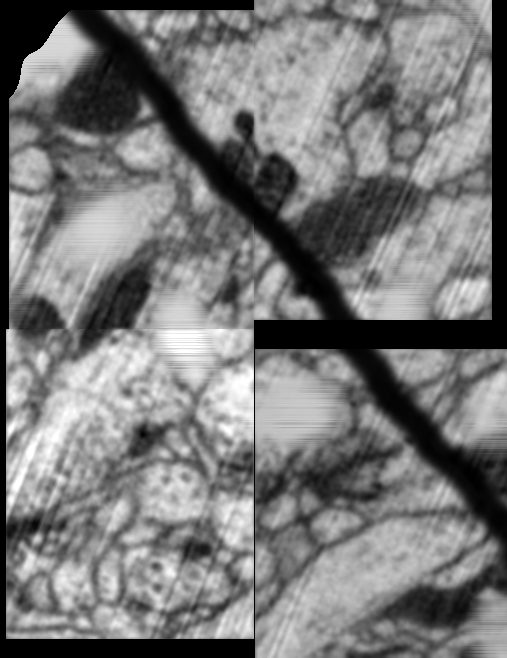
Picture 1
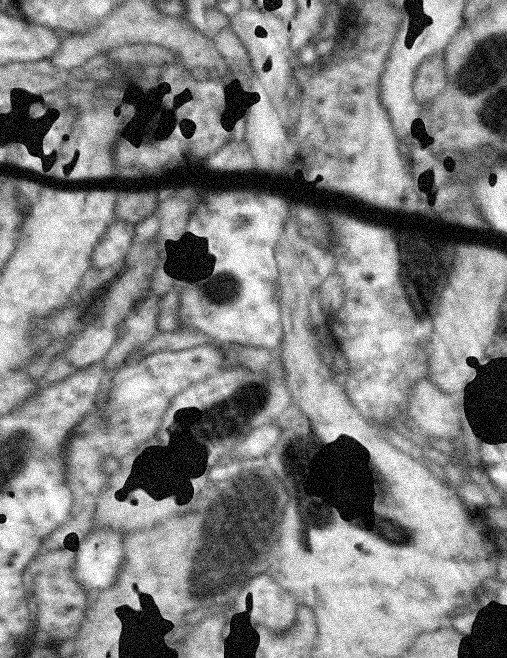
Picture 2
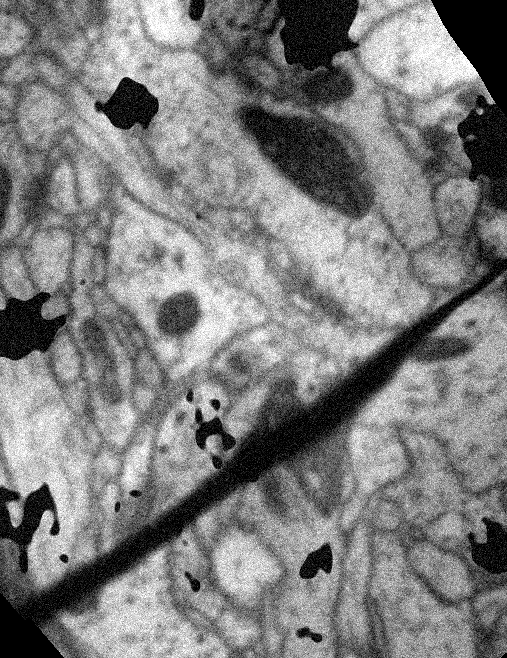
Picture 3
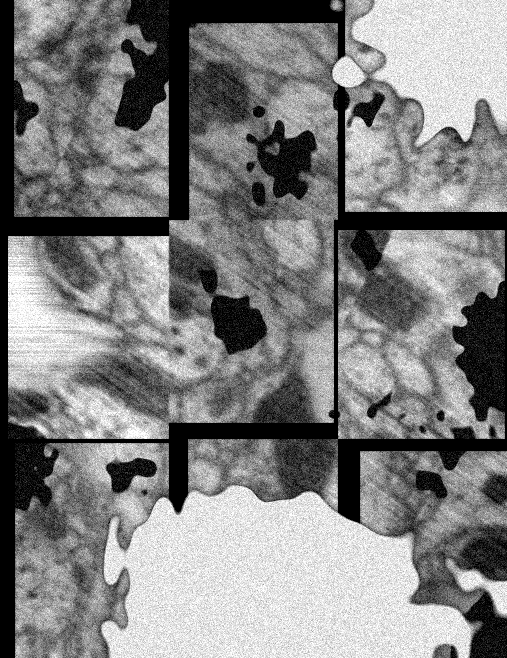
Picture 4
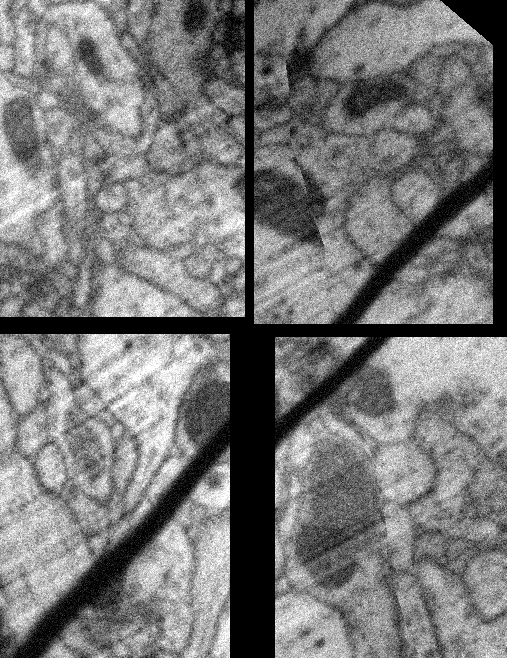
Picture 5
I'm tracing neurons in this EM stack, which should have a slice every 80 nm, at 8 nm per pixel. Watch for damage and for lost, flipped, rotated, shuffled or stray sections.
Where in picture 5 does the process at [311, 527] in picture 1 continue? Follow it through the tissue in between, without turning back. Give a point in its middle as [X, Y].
[49, 465]

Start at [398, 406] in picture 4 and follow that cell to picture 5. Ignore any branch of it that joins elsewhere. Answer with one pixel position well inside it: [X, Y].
[33, 432]

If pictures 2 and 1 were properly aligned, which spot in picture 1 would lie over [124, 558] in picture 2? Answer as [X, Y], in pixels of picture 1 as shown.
[455, 274]

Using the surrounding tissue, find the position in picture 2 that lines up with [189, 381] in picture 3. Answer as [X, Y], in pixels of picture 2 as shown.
[182, 345]

